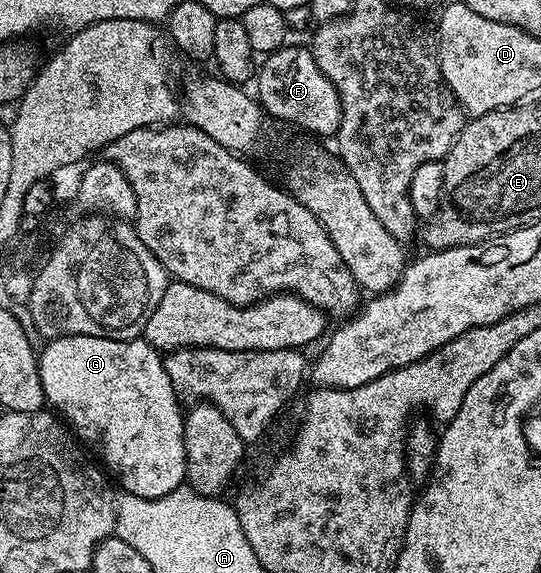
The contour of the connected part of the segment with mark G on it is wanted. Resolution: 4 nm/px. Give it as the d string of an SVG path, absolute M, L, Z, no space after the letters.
M60 336L43 346L44 349L39 349L38 359L45 401L53 404L51 407L74 432L76 427L75 435L85 445L88 443L98 455L104 456L103 467L116 475L115 483L120 483L124 492L138 498L162 498L185 483L188 474L184 445L185 413L182 408L180 412L182 400L166 374L161 353L143 338L111 340L101 336Z

